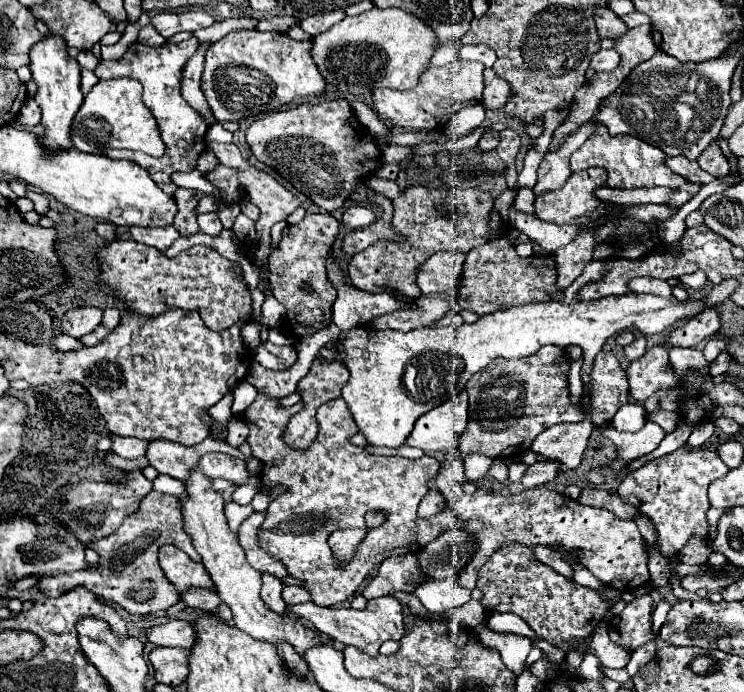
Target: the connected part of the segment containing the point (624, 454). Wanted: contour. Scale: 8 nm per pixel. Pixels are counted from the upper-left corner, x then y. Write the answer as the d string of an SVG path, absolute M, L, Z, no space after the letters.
M648 421L636 433L622 433L622 431L610 429L610 439L616 441L616 457L608 467L618 471L618 469L630 465L632 461L652 453L666 435L668 433L660 425L656 425L652 421Z

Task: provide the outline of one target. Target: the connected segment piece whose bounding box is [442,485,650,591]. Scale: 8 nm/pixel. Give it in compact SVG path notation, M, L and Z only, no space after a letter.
M454 485L454 489L442 493L446 495L446 503L464 521L464 529L472 533L472 541L478 547L472 563L458 577L460 585L466 589L476 587L480 567L498 549L502 549L502 543L520 543L526 547L542 545L552 551L562 549L566 553L564 559L584 563L584 567L594 577L618 591L636 591L650 581L648 551L634 519L618 519L616 515L612 515L612 511L582 505L546 487L526 489L510 497L494 495L482 485L478 485L474 495L466 495L460 485Z

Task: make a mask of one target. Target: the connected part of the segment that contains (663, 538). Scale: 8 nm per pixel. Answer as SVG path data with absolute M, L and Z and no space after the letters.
M684 443L680 449L648 461L644 467L628 473L618 487L622 501L632 503L638 511L650 517L658 529L658 545L664 557L678 553L692 535L708 535L708 485L728 473L728 467L710 449L692 449Z

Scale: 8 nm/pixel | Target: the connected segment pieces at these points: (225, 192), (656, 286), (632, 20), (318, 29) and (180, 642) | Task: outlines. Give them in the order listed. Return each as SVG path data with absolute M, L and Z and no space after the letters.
M216 165L216 167L214 167L212 171L208 171L204 177L220 191L220 197L222 197L222 201L226 201L226 203L240 201L240 199L246 195L244 187L240 187L238 171L236 171L234 167Z
M634 277L632 281L628 281L628 289L632 293L652 293L658 297L672 297L672 287L666 281L654 277Z
M632 11L632 13L624 15L622 19L624 19L624 23L626 23L626 27L628 27L628 29L632 29L632 27L638 27L638 25L642 25L642 23L648 23L648 25L650 25L650 19L648 19L646 15L640 15L640 13L636 13L636 11Z
M328 11L328 13L320 13L320 15L312 15L312 17L304 19L304 21L300 23L300 27L302 27L306 33L310 33L312 37L316 37L316 35L320 35L322 31L328 31L334 23L342 21L344 17L346 17L344 11Z
M172 619L148 631L148 641L158 647L184 647L190 649L196 643L196 631L192 623Z

